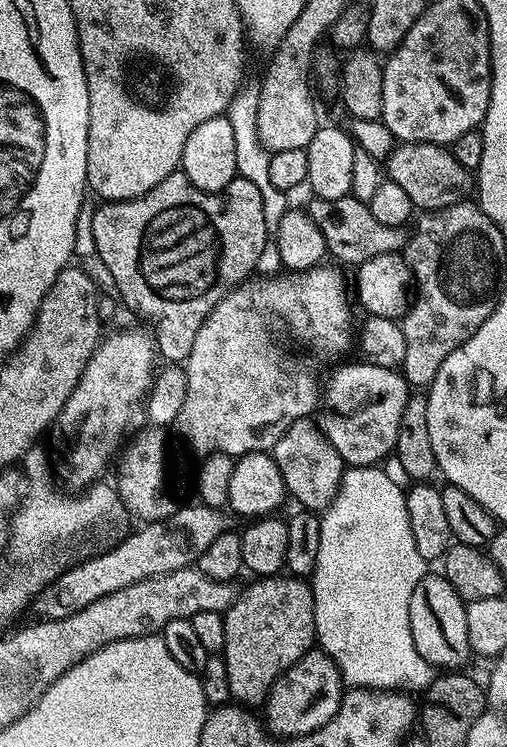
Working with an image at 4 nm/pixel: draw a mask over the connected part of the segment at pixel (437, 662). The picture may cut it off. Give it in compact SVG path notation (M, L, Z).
M426 574L410 594L410 634L422 658L436 670L460 670L474 653L466 634L466 602L442 574Z

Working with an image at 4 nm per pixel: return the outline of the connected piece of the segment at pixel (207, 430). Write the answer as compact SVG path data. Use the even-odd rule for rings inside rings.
M317 266L311 268L309 272L300 272L297 274L275 275L271 278L256 278L251 282L245 282L228 292L218 302L218 306L214 306L214 310L210 310L210 314L206 318L206 322L202 322L202 330L198 330L198 338L194 338L194 346L190 350L186 361L186 371L188 381L186 382L186 402L182 402L182 414L178 414L175 427L180 428L180 432L184 435L184 440L197 452L197 457L203 458L209 452L225 452L227 456L233 458L244 456L247 452L267 452L271 453L272 448L278 442L278 438L282 438L282 434L286 434L286 430L294 422L303 420L313 415L312 411L318 408L318 384L311 380L304 372L295 372L292 368L287 368L282 361L276 360L276 344L272 341L270 333L264 329L264 315L272 312L276 308L276 312L284 320L292 320L292 328L304 340L309 340L312 344L321 344L328 352L344 352L348 347L354 344L354 332L352 328L352 308L348 305L348 296L350 300L350 288L344 285L344 280L332 268L324 268L325 266Z

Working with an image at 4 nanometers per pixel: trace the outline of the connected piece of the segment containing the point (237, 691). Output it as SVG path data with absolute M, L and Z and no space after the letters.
M277 574L256 578L251 582L253 584L245 592L241 591L227 612L223 613L226 642L222 655L226 662L226 678L230 678L232 700L240 706L263 705L268 699L268 691L280 675L290 666L294 666L298 658L313 651L316 638L314 598L311 587L303 579L291 574Z

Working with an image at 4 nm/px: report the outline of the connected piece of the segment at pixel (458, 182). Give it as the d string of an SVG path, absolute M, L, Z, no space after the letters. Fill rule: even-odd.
M397 143L388 155L386 176L398 186L402 186L412 205L420 210L459 204L467 197L464 195L474 188L473 173L464 168L458 158L454 158L454 154L443 144Z

